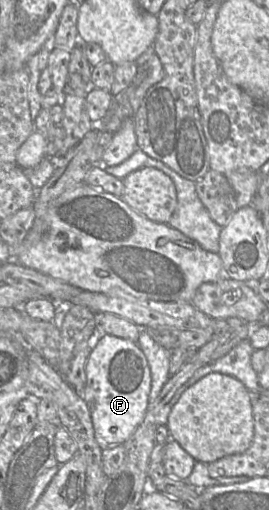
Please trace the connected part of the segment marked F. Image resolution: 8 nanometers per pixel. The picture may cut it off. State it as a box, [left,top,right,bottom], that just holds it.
[82,333,151,449]

